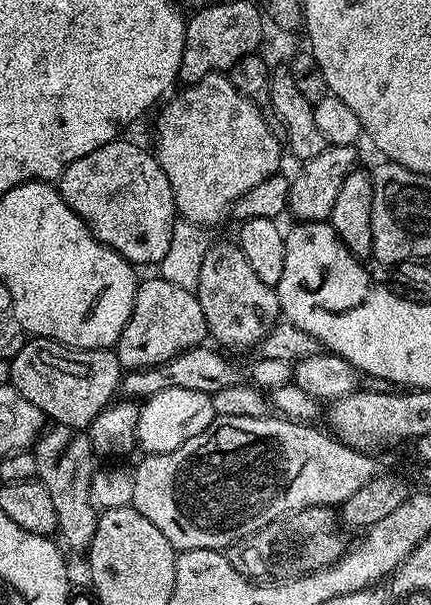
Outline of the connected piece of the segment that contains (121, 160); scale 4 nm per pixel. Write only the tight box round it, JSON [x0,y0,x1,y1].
[59,140,179,267]

